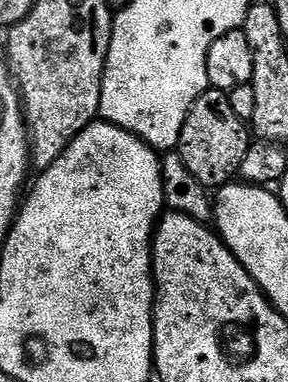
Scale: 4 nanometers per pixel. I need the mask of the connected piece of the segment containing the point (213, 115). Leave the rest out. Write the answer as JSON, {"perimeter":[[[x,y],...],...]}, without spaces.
{"perimeter":[[[208,87],[198,96],[196,103],[192,103],[188,119],[184,119],[176,151],[183,157],[184,166],[188,167],[206,190],[217,191],[231,184],[241,174],[244,155],[248,155],[251,144],[251,130],[247,122],[236,115],[230,94]]]}

